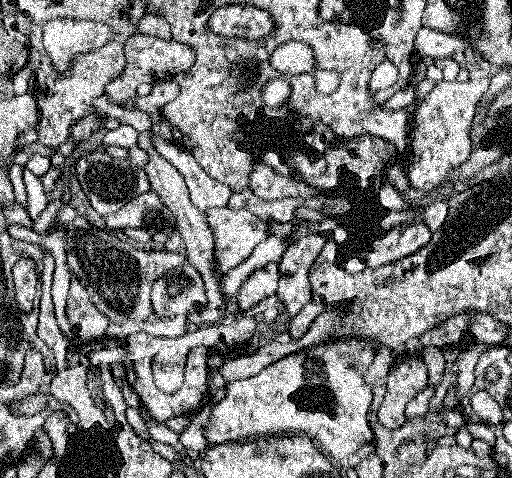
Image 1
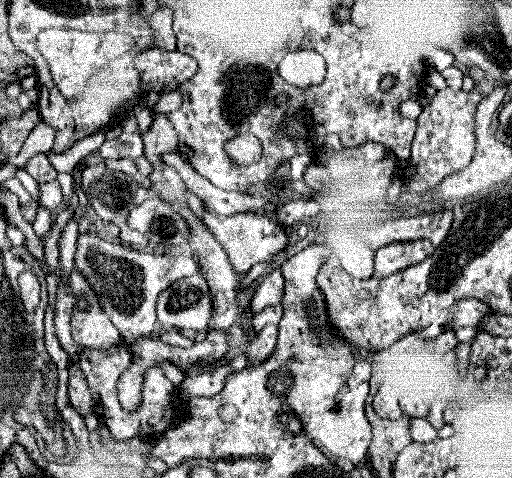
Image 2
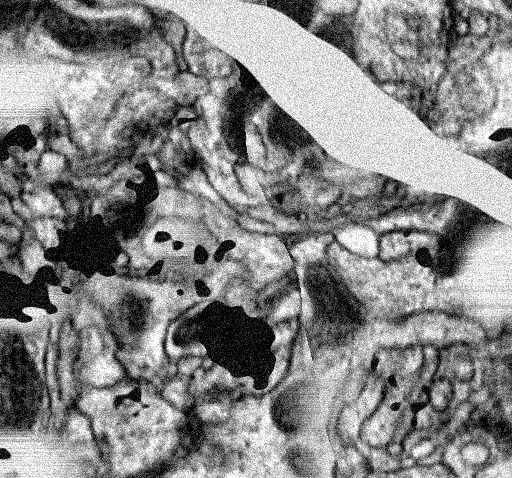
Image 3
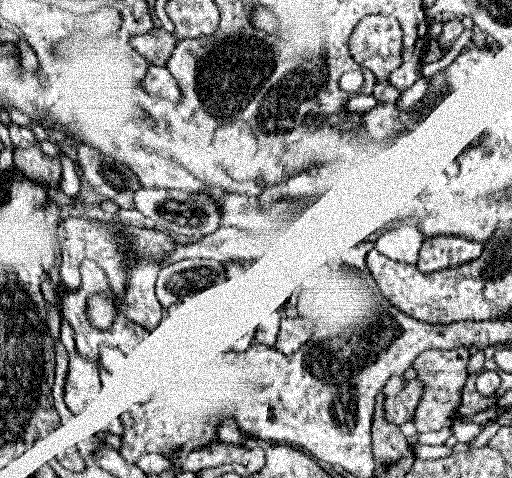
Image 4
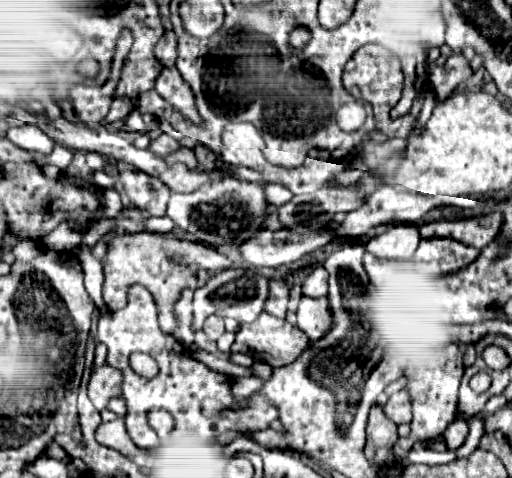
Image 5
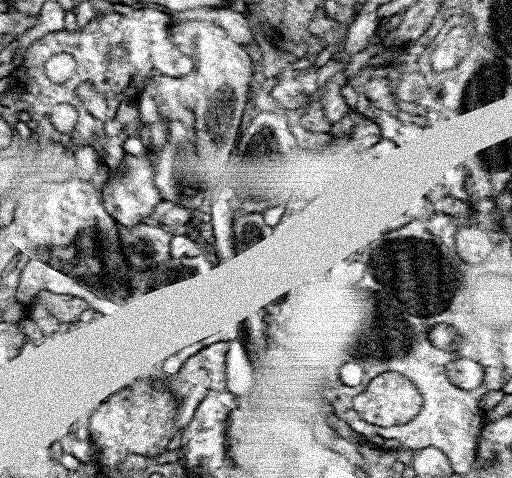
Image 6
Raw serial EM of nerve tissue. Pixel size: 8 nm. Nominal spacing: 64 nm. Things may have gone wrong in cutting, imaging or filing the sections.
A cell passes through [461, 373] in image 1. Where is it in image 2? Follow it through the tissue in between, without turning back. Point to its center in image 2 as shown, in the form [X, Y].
[463, 352]

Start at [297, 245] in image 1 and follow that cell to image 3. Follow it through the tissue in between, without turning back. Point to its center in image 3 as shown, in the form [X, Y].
[265, 446]

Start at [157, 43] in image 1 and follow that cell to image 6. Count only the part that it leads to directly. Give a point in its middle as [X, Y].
[447, 205]

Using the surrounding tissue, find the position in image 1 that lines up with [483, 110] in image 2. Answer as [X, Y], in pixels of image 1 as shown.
[479, 102]

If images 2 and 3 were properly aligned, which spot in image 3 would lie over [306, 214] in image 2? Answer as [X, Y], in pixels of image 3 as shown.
[304, 207]

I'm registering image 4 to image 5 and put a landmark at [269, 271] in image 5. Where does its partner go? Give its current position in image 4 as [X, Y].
[237, 264]

